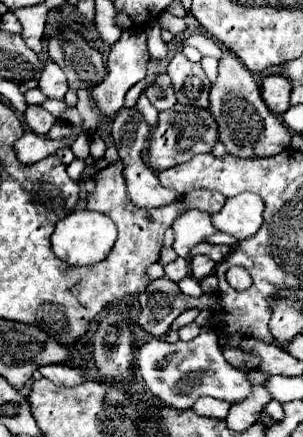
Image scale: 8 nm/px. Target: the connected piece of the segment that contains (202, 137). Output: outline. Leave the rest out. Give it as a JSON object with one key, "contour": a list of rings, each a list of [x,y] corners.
{"contour":[[[176,103],[172,109],[166,109],[160,113],[158,125],[152,129],[152,141],[148,151],[150,167],[156,173],[160,173],[164,169],[188,163],[188,159],[192,159],[194,155],[212,153],[212,147],[216,145],[216,141],[218,141],[218,123],[208,109]]]}

